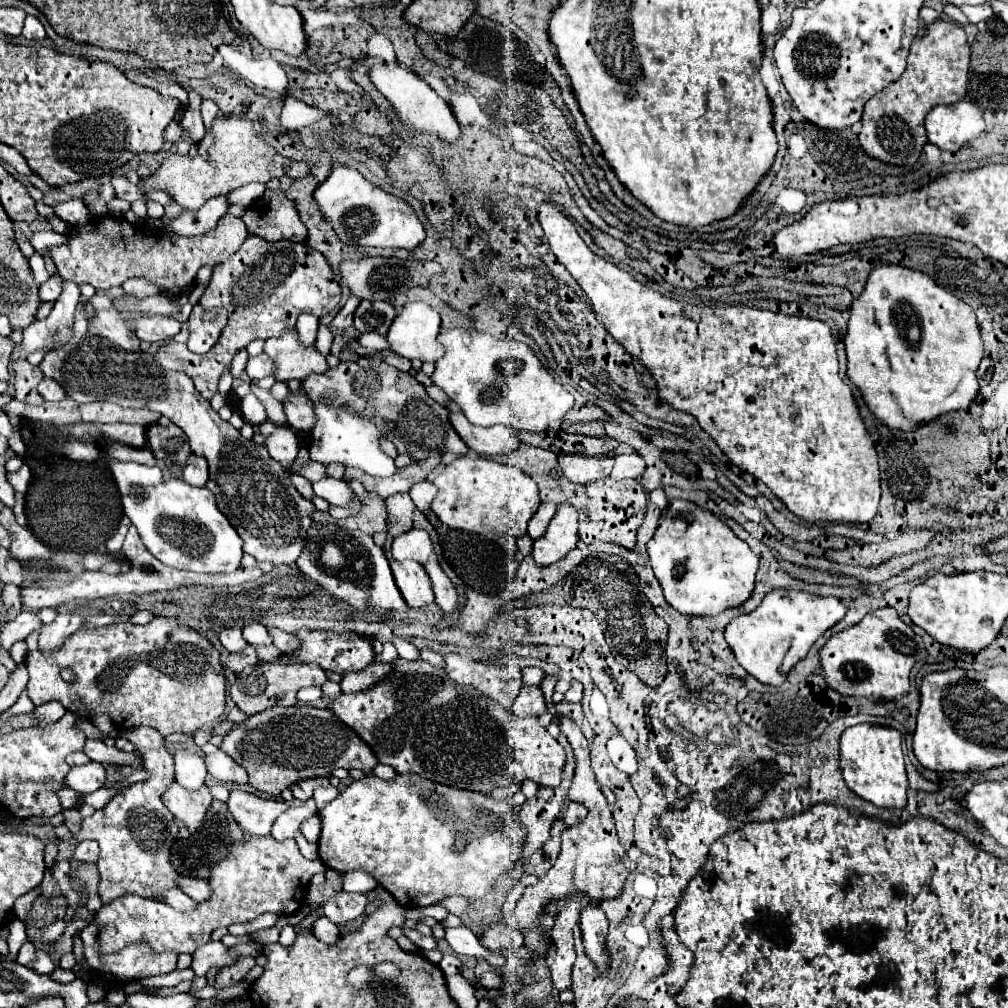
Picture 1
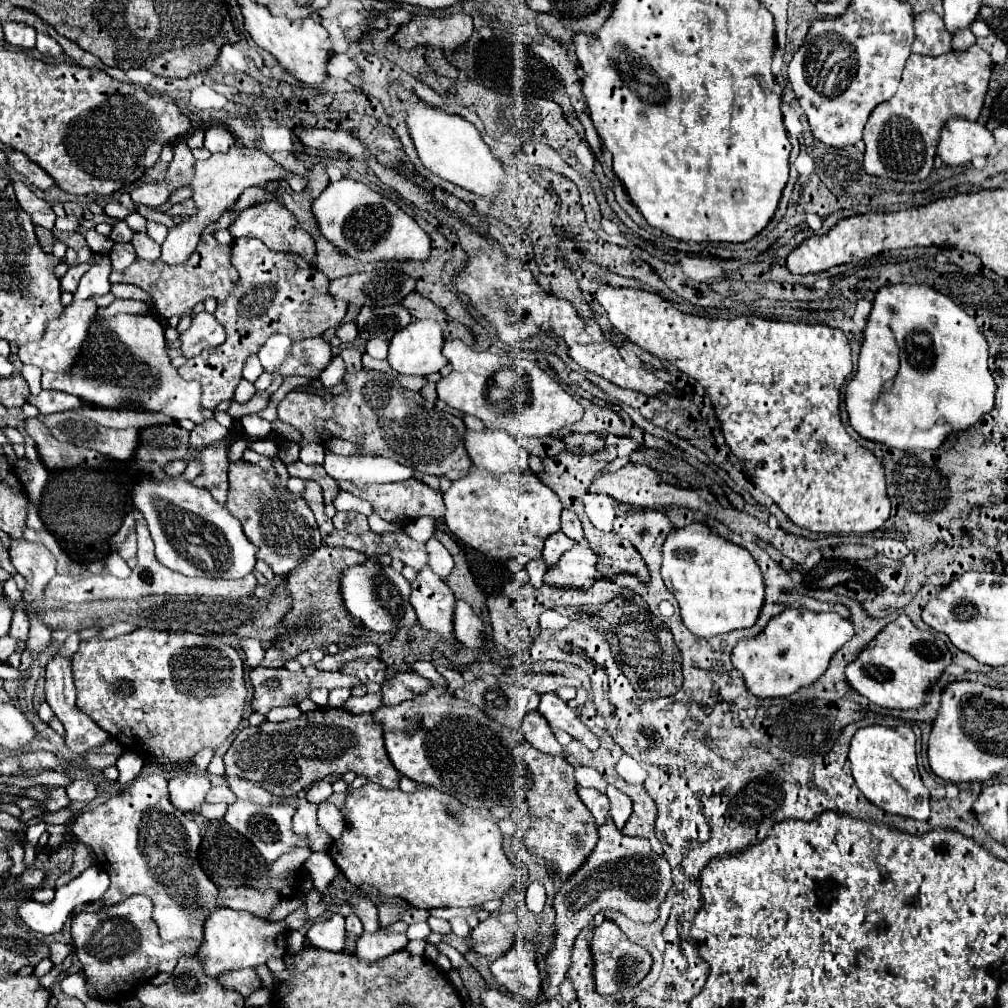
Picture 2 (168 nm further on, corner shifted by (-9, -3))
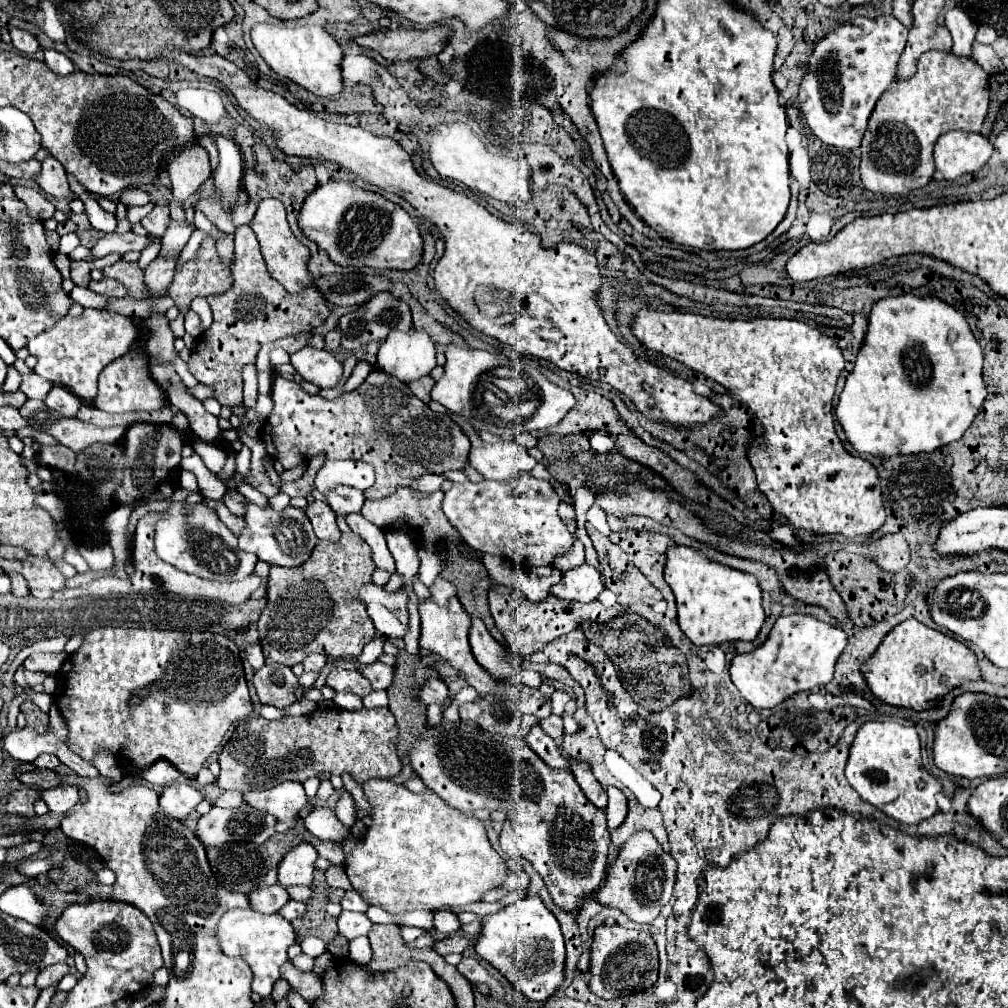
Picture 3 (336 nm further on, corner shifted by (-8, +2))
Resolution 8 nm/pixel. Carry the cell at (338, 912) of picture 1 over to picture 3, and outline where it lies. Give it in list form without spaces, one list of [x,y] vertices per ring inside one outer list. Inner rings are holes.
[[[342,910],[340,918],[338,918],[338,930],[348,940],[354,940],[356,936],[366,936],[370,932],[370,926],[372,926],[372,922],[368,920],[368,916],[360,914],[360,912]]]

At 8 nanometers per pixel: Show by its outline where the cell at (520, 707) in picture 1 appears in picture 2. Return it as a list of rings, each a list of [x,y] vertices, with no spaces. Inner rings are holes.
[[[537,711],[529,713],[525,717],[525,723],[523,723],[523,735],[525,739],[541,753],[547,753],[547,755],[555,755],[555,757],[565,757],[563,753],[563,745],[555,739],[553,731],[549,729],[549,725],[543,721],[543,717],[539,717]]]

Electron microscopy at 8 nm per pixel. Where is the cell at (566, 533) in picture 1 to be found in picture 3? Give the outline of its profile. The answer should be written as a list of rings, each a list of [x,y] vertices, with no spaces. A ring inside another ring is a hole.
[[[582,564],[562,574],[562,580],[550,588],[550,594],[562,600],[578,600],[578,602],[592,602],[604,590],[600,572],[590,566]]]

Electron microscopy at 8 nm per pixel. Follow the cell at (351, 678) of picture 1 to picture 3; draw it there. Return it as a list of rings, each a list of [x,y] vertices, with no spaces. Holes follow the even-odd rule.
[[[428,678],[418,690],[418,700],[422,700],[422,704],[426,706],[432,702],[442,704],[446,698],[448,698],[448,686],[440,678]]]

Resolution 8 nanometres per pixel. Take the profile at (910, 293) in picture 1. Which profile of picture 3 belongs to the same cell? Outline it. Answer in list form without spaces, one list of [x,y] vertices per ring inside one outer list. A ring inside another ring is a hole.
[[[902,294],[898,298],[882,298],[872,306],[868,332],[840,394],[836,418],[856,452],[872,456],[934,452],[964,436],[986,396],[988,390],[982,380],[982,348],[964,314],[936,296],[920,298]]]

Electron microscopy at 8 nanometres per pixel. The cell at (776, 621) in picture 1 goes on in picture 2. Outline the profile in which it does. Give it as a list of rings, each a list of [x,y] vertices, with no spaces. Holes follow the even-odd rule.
[[[787,609],[787,613],[781,613],[779,617],[773,617],[767,623],[767,629],[759,633],[759,637],[747,637],[737,643],[733,649],[731,661],[735,669],[743,675],[745,687],[751,695],[761,699],[773,699],[773,697],[789,697],[801,687],[807,687],[823,677],[823,673],[829,667],[829,661],[835,651],[839,651],[851,637],[853,637],[853,625],[849,619],[843,619],[837,613],[813,613],[805,609]]]

